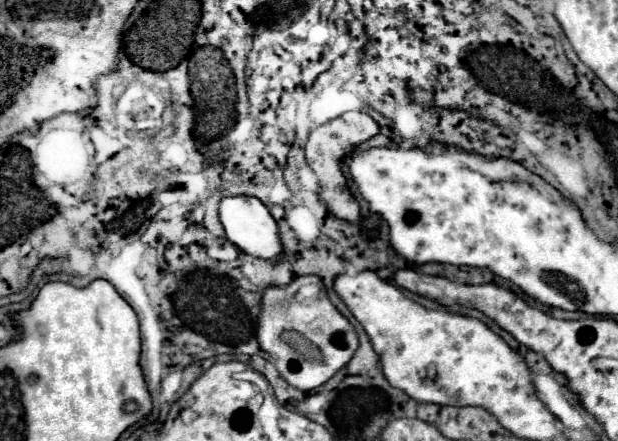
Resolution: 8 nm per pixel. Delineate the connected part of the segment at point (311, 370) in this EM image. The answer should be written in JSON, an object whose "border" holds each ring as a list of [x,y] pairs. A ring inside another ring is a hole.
{"border":[[[305,275],[297,277],[291,285],[285,287],[275,287],[269,285],[263,289],[263,299],[261,299],[261,313],[259,313],[259,325],[257,325],[257,341],[261,349],[265,349],[275,367],[281,371],[283,379],[299,387],[303,391],[309,391],[313,387],[323,385],[327,379],[331,379],[341,367],[345,367],[353,353],[359,347],[359,339],[355,335],[355,329],[351,323],[333,307],[329,301],[323,281],[315,275]],[[315,283],[321,287],[321,295],[315,303],[303,305],[295,303],[293,295],[301,285]]]}

